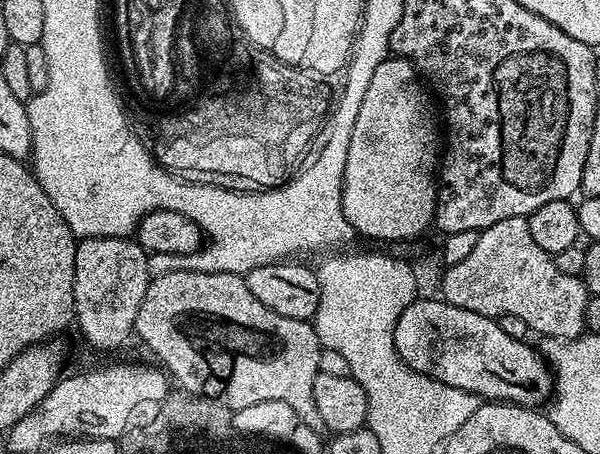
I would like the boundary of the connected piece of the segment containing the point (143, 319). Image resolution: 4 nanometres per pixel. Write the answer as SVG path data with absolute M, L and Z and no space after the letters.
M178 268L178 270L169 270L166 274L159 275L158 278L156 275L149 283L147 296L143 296L143 304L139 304L139 316L135 316L133 328L136 337L138 339L141 337L142 344L158 358L156 361L168 371L172 381L187 393L221 402L231 411L247 408L247 404L259 404L263 400L283 400L283 404L291 404L291 408L295 408L299 420L303 420L303 424L307 424L307 428L318 432L325 430L323 416L319 416L319 408L315 408L315 392L313 389L315 388L315 376L320 368L319 356L322 345L316 330L313 329L312 321L291 320L287 316L279 316L279 312L271 312L271 308L266 308L260 300L255 300L255 295L247 288L245 279L240 273L215 272L212 274L211 272Z

